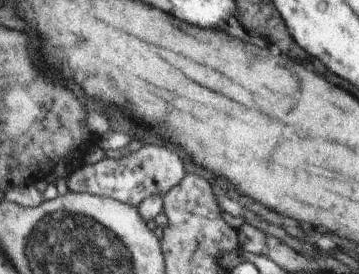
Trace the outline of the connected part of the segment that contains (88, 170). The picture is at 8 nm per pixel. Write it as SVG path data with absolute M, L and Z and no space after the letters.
M142 144L135 152L129 152L120 159L103 158L94 164L84 164L78 169L73 170L64 177L65 185L69 192L93 194L113 198L122 204L136 206L151 196L165 196L173 187L180 183L185 175L186 161L181 161L179 155L174 150L169 151L159 145Z

